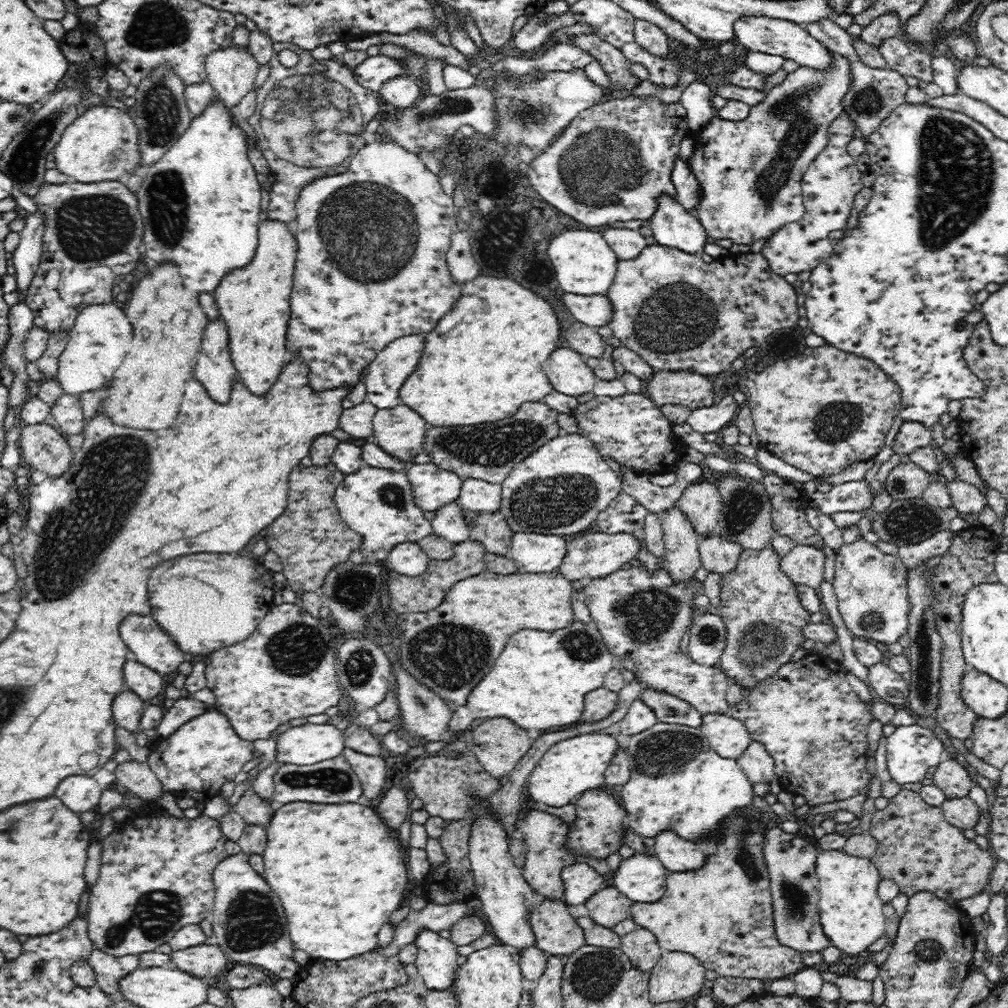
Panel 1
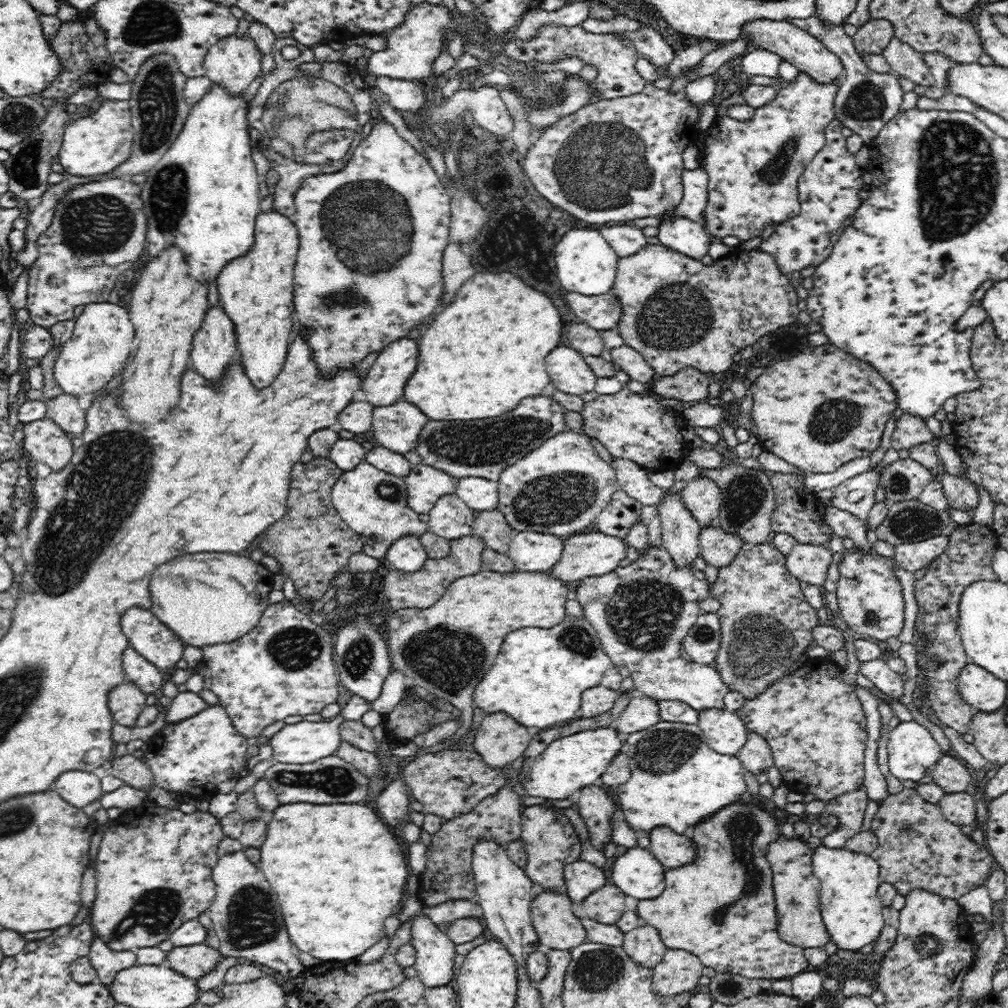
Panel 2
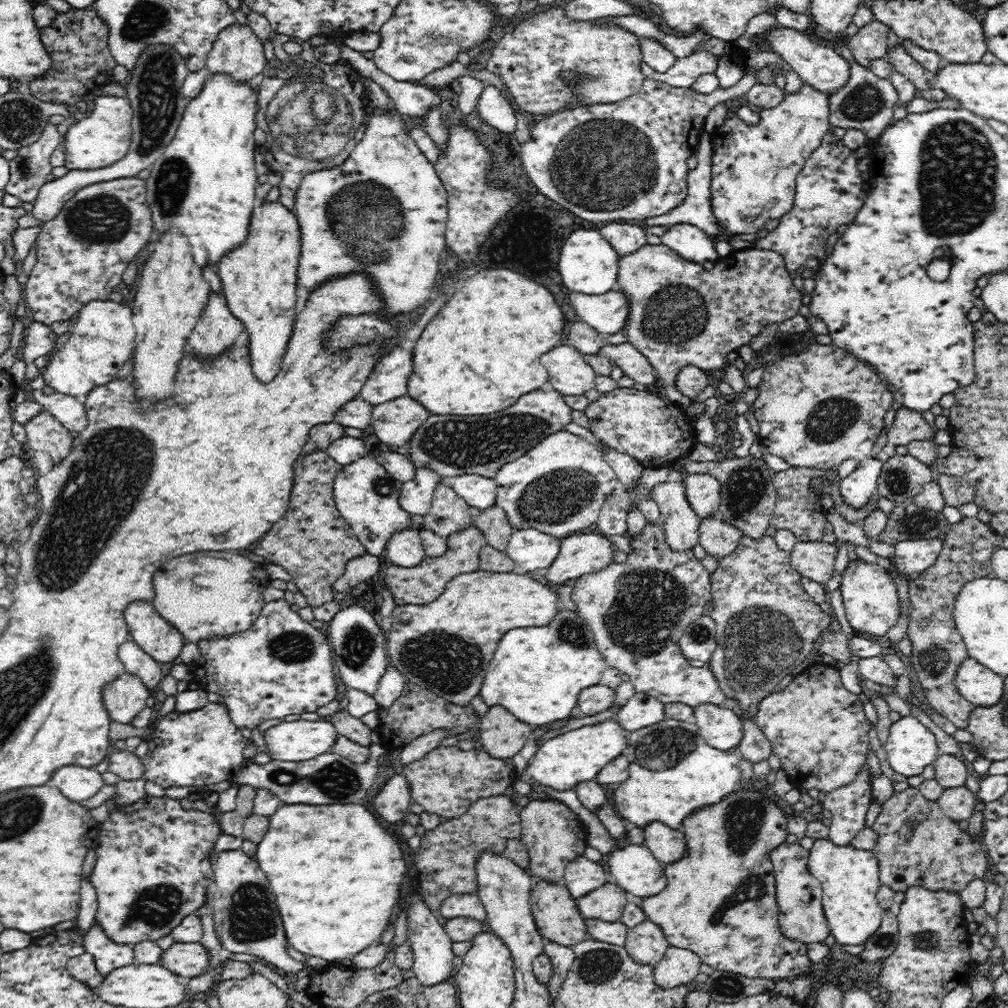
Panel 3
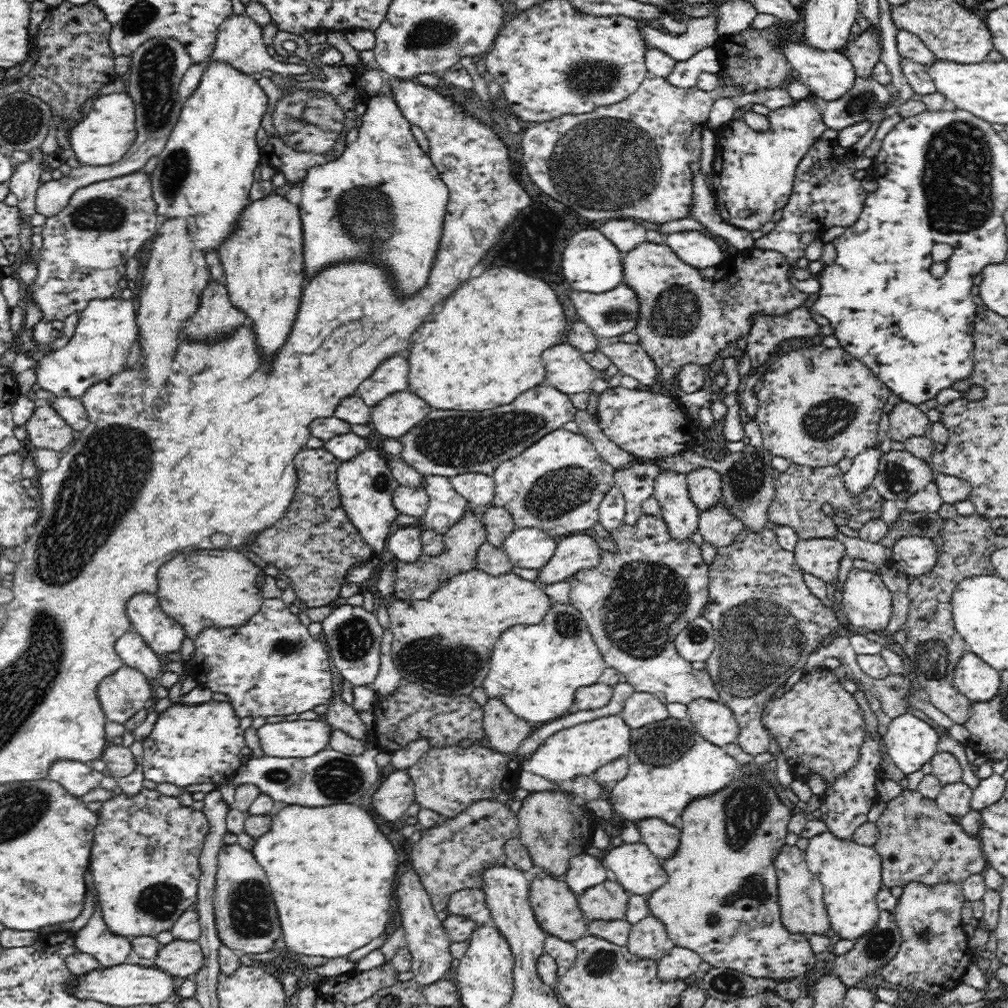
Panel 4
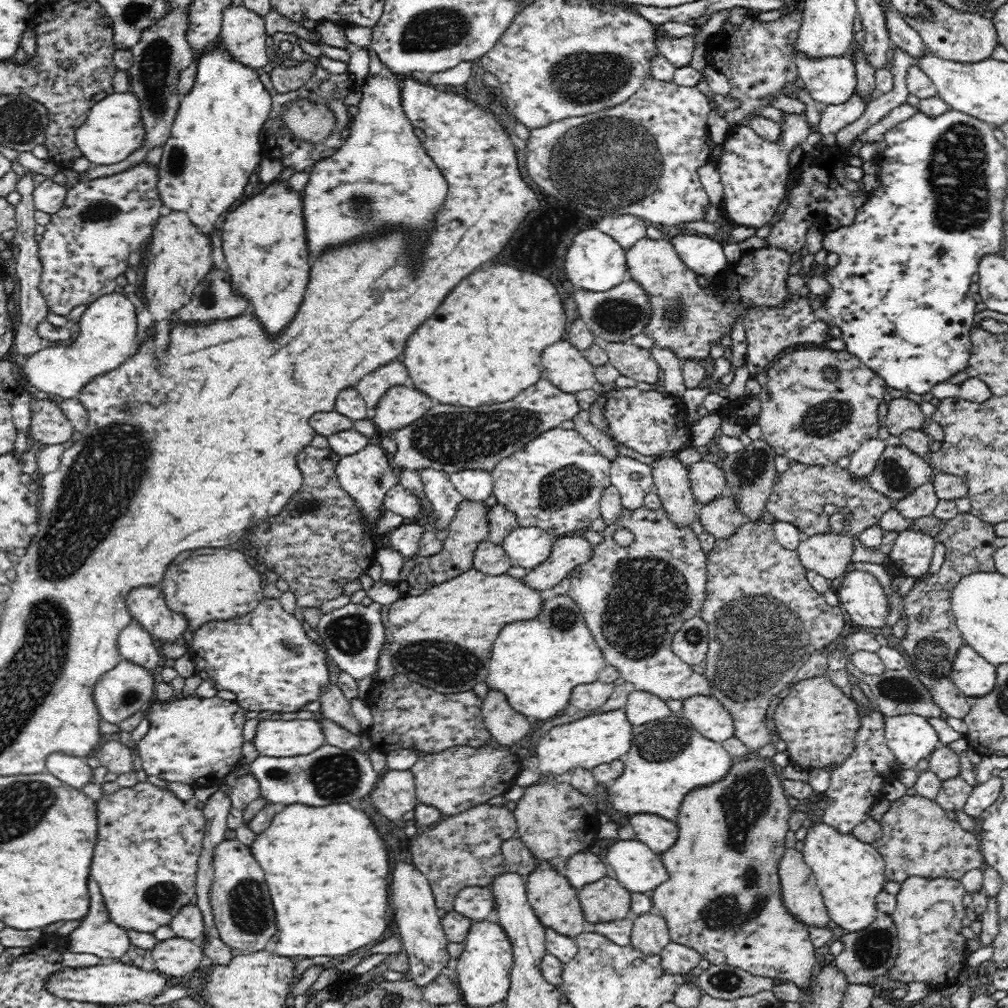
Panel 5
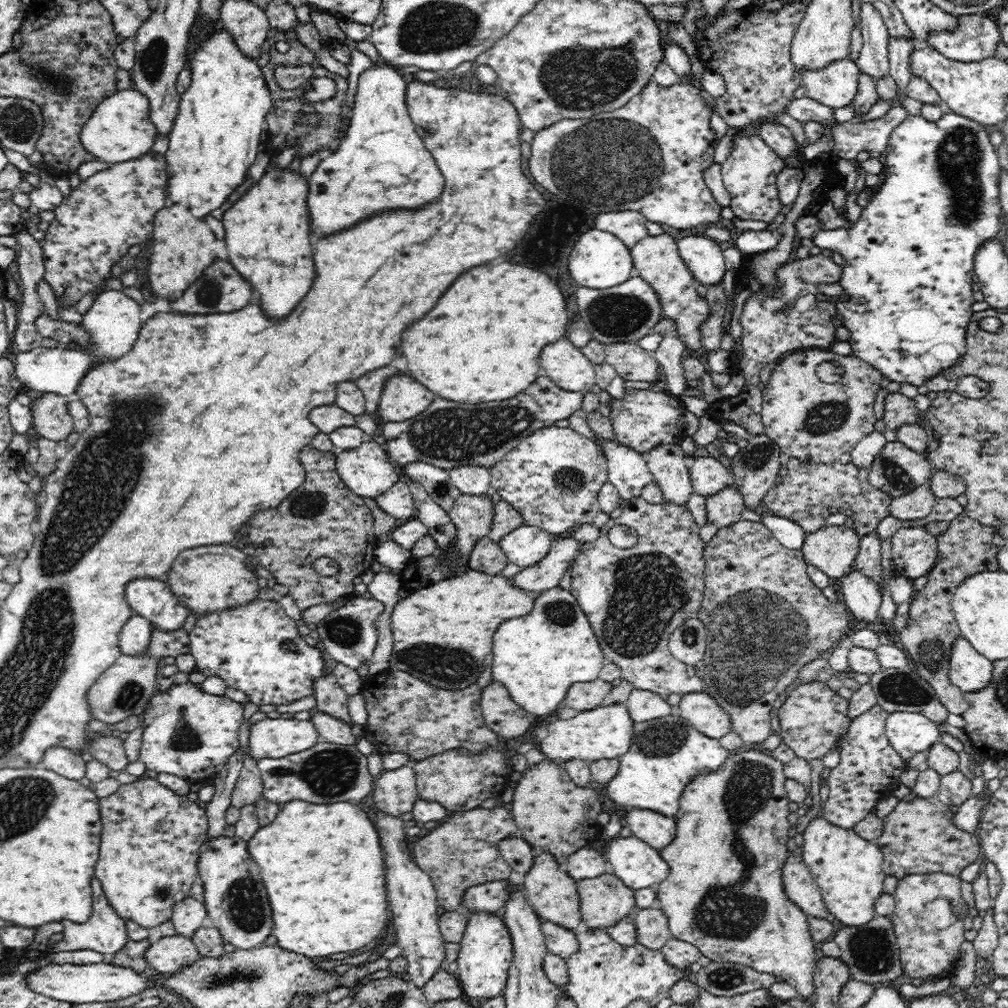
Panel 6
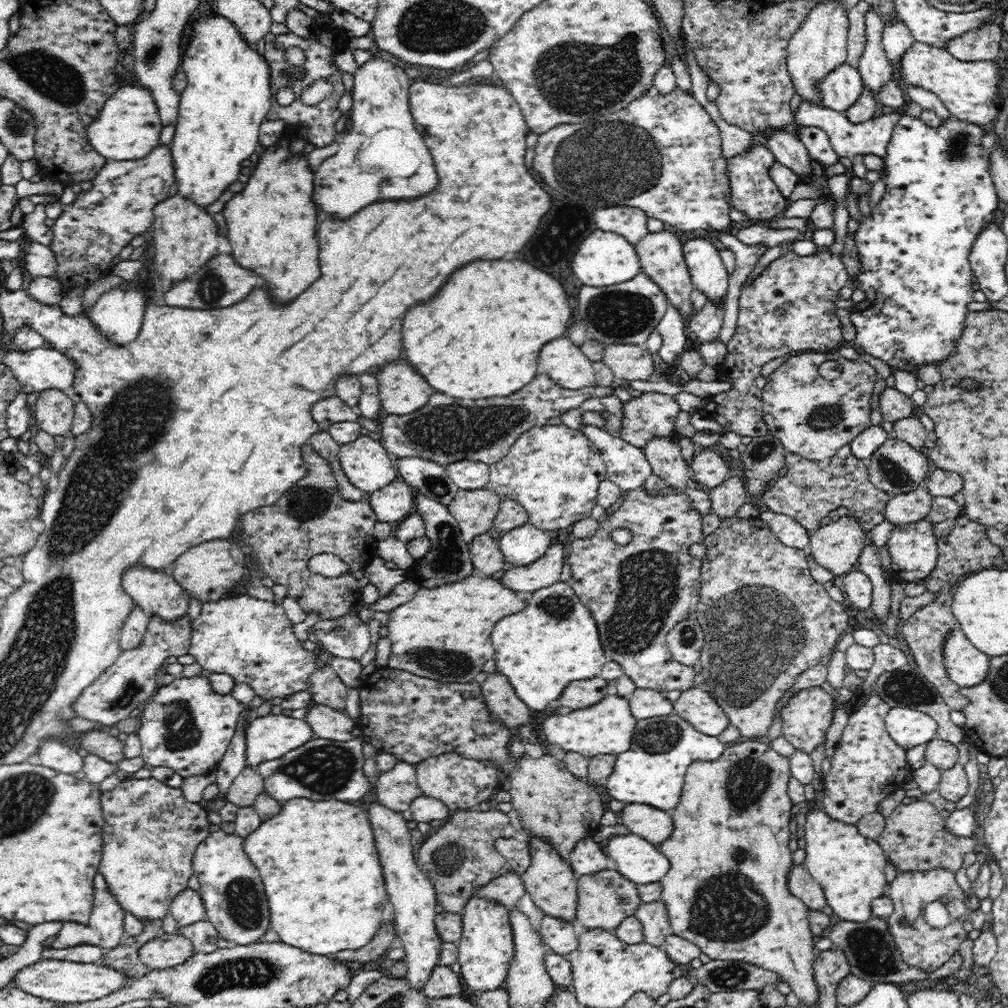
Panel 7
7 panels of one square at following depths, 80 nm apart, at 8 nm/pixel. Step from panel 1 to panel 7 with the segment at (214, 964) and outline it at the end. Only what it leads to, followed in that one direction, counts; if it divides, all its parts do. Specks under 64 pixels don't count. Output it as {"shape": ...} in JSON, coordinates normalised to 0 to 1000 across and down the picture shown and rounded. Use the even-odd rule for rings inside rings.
{"shape":[[[165,927],[146,935],[138,948],[149,962],[165,962],[187,954],[193,945],[190,934],[181,927]]]}

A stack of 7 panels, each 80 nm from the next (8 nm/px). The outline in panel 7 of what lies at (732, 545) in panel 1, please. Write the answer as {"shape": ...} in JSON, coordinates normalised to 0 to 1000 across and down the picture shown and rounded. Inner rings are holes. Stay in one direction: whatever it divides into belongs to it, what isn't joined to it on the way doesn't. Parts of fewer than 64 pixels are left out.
{"shape":[[[726,469],[716,482],[703,486],[704,510],[711,511],[715,517],[732,513],[733,505],[740,499],[741,485],[731,469]]]}

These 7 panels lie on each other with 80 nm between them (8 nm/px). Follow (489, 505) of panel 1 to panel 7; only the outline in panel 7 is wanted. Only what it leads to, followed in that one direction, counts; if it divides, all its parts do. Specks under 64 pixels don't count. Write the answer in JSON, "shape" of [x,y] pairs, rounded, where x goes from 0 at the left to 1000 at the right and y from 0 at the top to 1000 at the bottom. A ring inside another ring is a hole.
{"shape":[[[459,456],[443,460],[441,465],[455,486],[480,486],[485,480],[485,461],[479,458]]]}

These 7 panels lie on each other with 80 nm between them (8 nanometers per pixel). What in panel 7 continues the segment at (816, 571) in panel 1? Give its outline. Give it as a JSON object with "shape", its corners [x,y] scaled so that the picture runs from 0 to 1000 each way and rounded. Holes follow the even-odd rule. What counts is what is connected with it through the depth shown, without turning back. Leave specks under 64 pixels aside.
{"shape":[[[844,511],[804,528],[801,547],[812,561],[830,571],[849,564],[861,536],[861,529]]]}

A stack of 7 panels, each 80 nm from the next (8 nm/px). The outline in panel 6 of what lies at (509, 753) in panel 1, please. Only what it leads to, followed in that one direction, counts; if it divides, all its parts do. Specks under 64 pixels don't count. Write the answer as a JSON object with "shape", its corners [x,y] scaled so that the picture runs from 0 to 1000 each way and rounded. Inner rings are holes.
{"shape":[[[488,676],[477,685],[477,701],[482,720],[501,734],[520,730],[526,722],[524,707],[508,695],[504,684],[496,678]]]}

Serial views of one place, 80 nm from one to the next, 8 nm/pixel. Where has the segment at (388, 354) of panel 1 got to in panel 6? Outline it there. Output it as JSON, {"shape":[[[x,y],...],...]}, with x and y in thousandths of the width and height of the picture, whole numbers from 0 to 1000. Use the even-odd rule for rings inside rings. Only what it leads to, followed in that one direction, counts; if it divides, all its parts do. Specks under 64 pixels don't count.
{"shape":[[[385,362],[364,369],[355,374],[355,377],[352,377],[353,383],[359,388],[362,395],[363,410],[373,409],[383,378],[399,370],[401,369],[398,369],[389,362]]]}

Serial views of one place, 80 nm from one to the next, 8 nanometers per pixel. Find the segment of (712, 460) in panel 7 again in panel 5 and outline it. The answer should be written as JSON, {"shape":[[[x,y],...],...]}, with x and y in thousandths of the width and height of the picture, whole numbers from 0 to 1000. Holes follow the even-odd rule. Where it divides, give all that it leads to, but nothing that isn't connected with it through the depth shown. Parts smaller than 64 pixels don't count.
{"shape":[[[690,457],[683,464],[688,494],[692,502],[700,502],[719,491],[718,467],[707,457]]]}

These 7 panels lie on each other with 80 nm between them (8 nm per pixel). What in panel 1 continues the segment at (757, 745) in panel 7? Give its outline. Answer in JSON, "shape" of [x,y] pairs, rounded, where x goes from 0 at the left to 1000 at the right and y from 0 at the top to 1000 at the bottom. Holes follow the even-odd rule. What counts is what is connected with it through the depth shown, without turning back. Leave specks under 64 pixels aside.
{"shape":[[[738,808],[724,811],[719,815],[717,832],[711,837],[710,847],[702,849],[692,863],[664,865],[659,889],[653,895],[628,896],[625,910],[629,916],[643,922],[657,943],[685,945],[699,961],[710,963],[714,968],[757,973],[777,971],[792,965],[799,959],[796,945],[774,937],[770,931],[764,872],[756,845],[760,823],[758,817],[743,813]]]}

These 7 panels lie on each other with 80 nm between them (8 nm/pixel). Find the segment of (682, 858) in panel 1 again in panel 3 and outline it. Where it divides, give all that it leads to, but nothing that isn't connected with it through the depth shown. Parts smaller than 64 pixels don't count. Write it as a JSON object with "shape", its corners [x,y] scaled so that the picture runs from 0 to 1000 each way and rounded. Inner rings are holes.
{"shape":[[[646,815],[639,821],[640,838],[653,854],[670,856],[682,846],[681,830],[677,823],[661,819],[658,815]]]}

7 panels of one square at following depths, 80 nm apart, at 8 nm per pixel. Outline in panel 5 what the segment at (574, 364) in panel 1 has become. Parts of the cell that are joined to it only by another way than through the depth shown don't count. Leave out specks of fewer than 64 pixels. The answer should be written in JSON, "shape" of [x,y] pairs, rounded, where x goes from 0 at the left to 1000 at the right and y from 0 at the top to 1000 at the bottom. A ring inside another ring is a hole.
{"shape":[[[562,336],[539,347],[537,358],[537,375],[544,376],[561,390],[587,386],[591,381],[590,363]]]}

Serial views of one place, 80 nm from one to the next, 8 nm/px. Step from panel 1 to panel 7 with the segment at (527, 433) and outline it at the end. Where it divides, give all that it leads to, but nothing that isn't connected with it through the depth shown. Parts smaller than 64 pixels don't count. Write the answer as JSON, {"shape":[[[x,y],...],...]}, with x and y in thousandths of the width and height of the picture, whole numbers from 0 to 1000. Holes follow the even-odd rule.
{"shape":[[[534,370],[528,379],[503,394],[488,394],[481,396],[448,395],[442,391],[432,389],[417,407],[404,412],[385,412],[377,421],[379,442],[390,454],[417,453],[423,456],[435,456],[441,463],[443,460],[468,456],[487,461],[494,458],[506,446],[506,443],[516,435],[517,431],[528,424],[544,422],[547,415],[557,414],[565,406],[573,406],[583,395],[605,393],[605,384],[579,384],[575,387],[565,387],[554,383],[544,372]]]}

